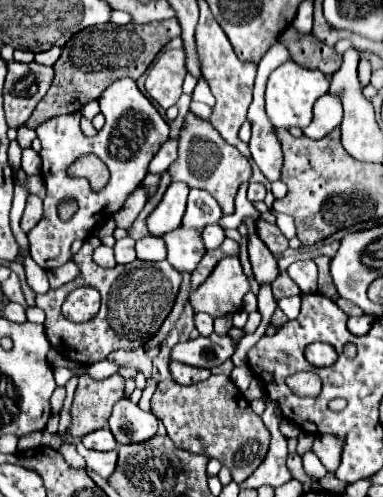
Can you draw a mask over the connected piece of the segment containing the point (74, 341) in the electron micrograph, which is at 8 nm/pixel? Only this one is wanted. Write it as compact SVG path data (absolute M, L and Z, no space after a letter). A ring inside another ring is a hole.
M92 236L84 242L80 252L74 256L76 266L80 268L80 274L60 286L58 290L50 290L48 294L36 296L36 306L40 306L46 312L46 336L56 352L60 352L64 358L78 362L78 364L96 364L100 360L106 360L110 352L114 350L136 350L144 346L164 324L168 314L172 312L172 306L176 302L178 290L180 290L180 274L168 264L168 262L142 262L134 260L130 264L116 264L114 268L100 268L92 260L93 250L101 245L97 236ZM78 286L94 286L102 294L102 308L96 318L84 324L74 324L66 320L60 312L60 306L66 298L66 294Z

